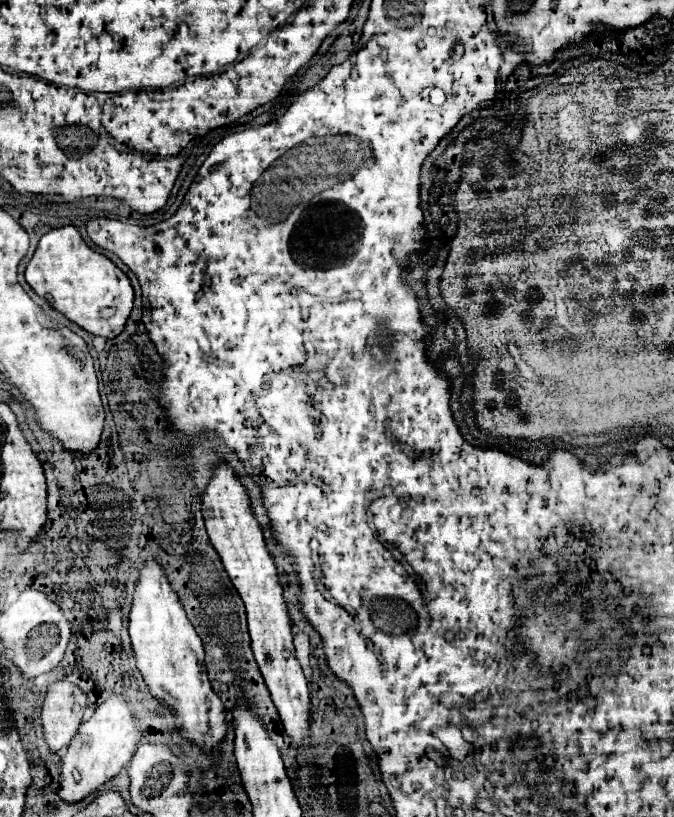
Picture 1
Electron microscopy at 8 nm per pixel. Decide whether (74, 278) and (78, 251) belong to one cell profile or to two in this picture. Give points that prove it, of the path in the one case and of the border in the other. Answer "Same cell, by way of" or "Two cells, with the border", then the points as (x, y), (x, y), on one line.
Same cell, by way of (66, 267)

